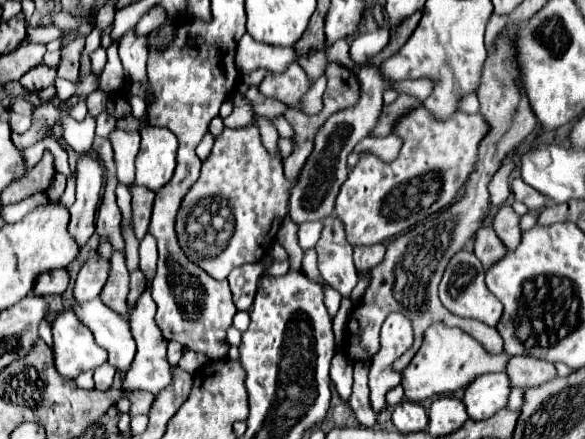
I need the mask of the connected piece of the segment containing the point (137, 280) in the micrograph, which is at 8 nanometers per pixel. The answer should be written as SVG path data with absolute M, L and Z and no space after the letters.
M134 269L132 273L130 273L130 295L128 295L128 313L132 311L132 307L134 307L134 303L138 301L138 295L144 291L144 287L146 287L146 281L144 281L144 275L142 275L142 271L140 269Z

